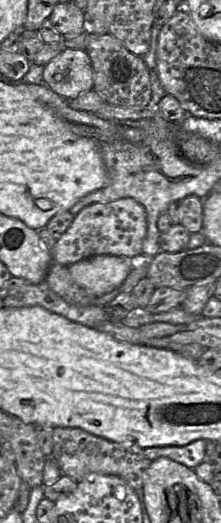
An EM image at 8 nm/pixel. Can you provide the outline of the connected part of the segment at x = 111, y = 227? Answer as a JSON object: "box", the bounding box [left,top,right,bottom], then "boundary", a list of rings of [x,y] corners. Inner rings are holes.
{"box":[51,198,147,266],"boundary":[[[131,198],[109,203],[95,203],[81,210],[66,232],[51,250],[53,262],[65,266],[99,255],[134,259],[142,254],[142,244],[147,234],[144,207]]]}

